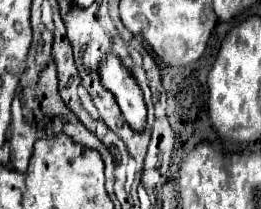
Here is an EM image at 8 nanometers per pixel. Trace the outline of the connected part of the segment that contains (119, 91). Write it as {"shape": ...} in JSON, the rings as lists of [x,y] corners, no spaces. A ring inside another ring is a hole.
{"shape":[[[114,55],[106,57],[106,61],[100,65],[100,77],[108,91],[112,91],[112,95],[116,97],[130,129],[142,133],[146,127],[146,105],[134,77],[122,67],[120,59]]]}

